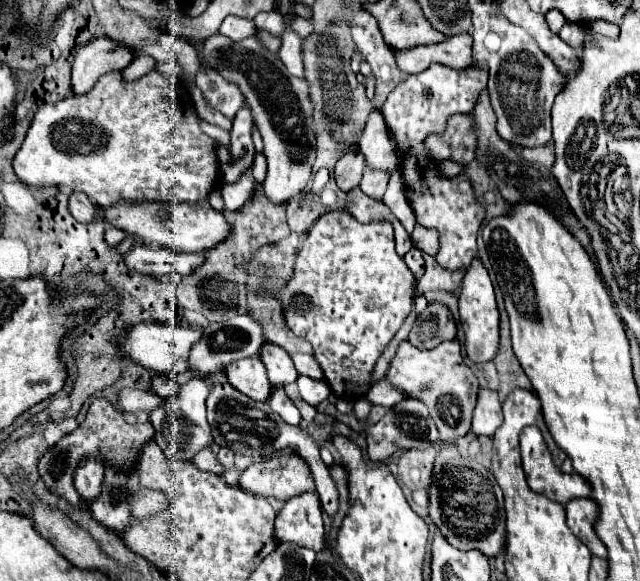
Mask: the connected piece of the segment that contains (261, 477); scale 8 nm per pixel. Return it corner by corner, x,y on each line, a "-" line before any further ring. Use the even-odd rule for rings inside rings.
275,455
267,461
253,463
241,473
241,489
281,501
313,487
309,465
299,455

